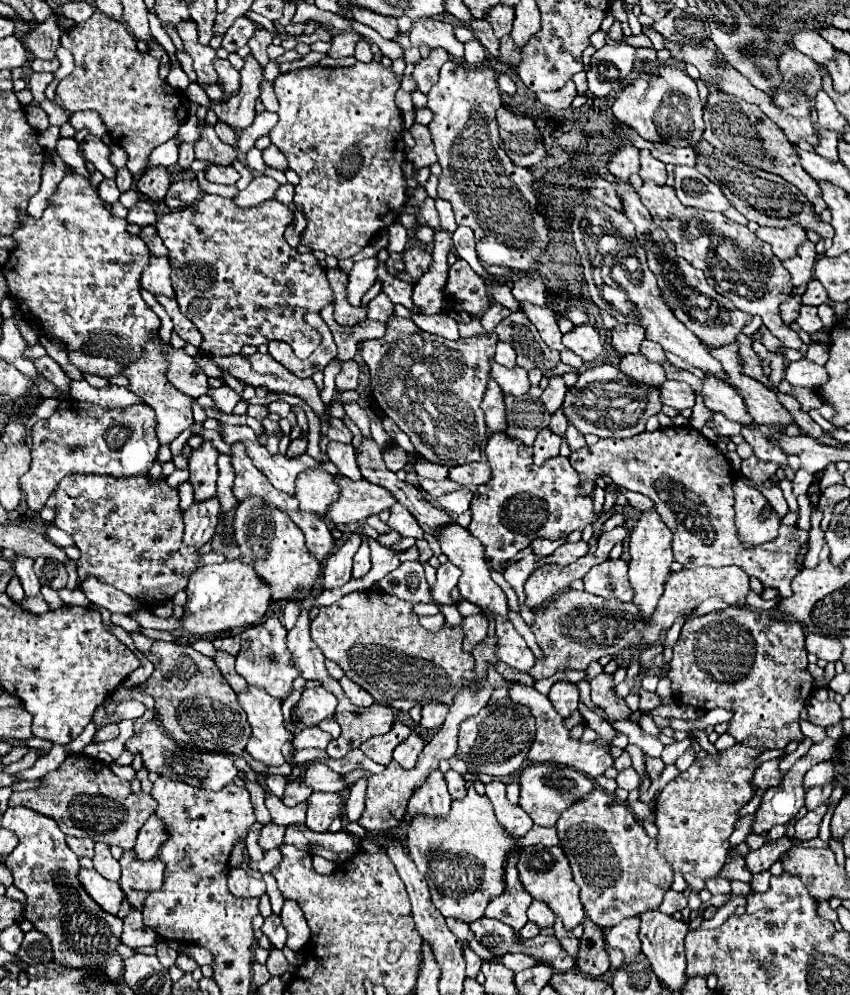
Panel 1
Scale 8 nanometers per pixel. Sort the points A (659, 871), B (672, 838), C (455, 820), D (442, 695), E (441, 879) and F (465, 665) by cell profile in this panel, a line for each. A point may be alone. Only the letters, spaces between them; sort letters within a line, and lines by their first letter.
A
B
C E
D F

